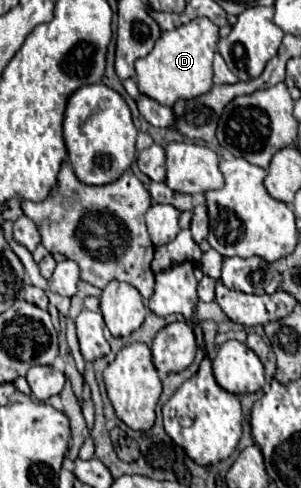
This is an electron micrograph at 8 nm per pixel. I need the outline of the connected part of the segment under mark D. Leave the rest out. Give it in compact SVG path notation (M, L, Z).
M192 19L172 31L162 31L154 49L136 61L136 83L140 93L162 105L174 105L176 99L192 99L208 93L212 87L212 59L218 43L218 27L210 19Z

